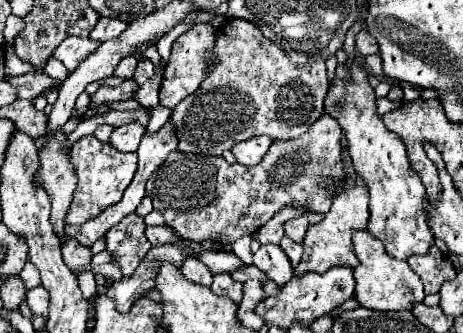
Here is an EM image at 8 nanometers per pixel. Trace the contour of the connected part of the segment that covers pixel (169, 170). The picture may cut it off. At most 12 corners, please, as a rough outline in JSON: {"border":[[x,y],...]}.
{"border":[[320,116],[256,166],[172,152],[146,184],[184,240],[252,236],[280,208],[326,214],[346,178]]}

